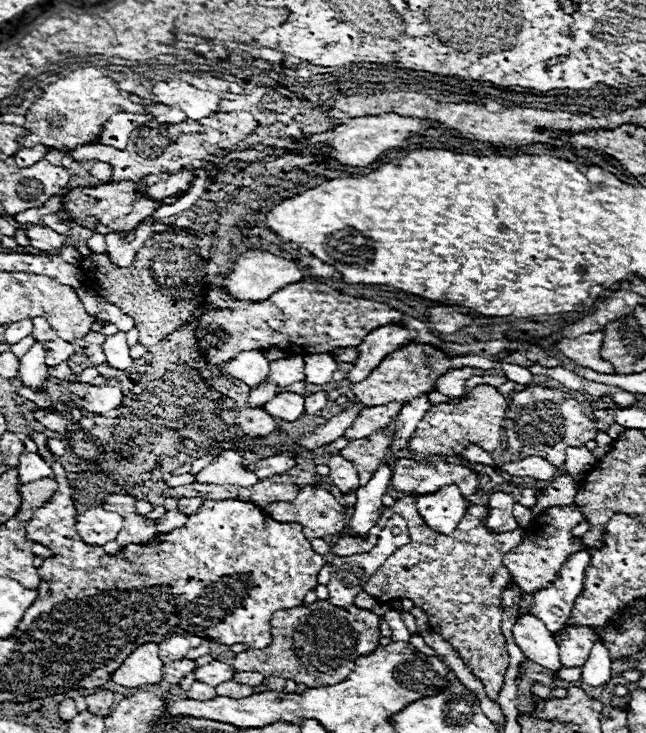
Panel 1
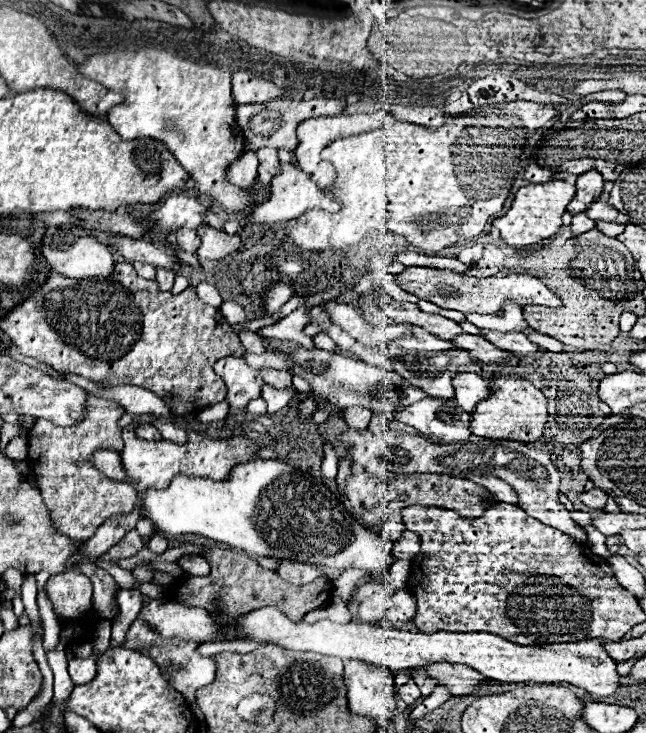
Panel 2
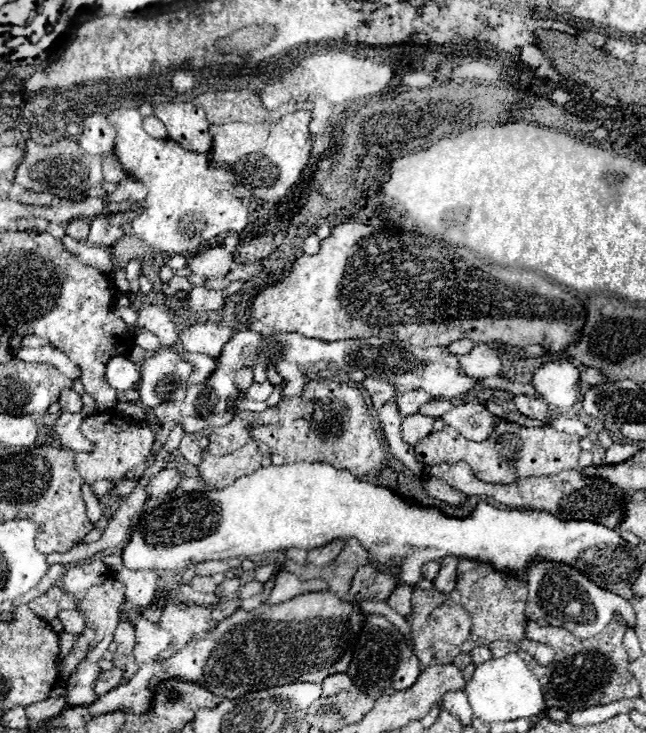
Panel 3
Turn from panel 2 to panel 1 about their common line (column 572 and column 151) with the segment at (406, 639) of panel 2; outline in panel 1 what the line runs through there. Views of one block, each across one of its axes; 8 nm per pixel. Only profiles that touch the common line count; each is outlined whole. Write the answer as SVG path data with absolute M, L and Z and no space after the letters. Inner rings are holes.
M148 642L136 648L122 666L112 674L112 682L124 688L152 686L162 680L162 660L158 658L158 644Z

